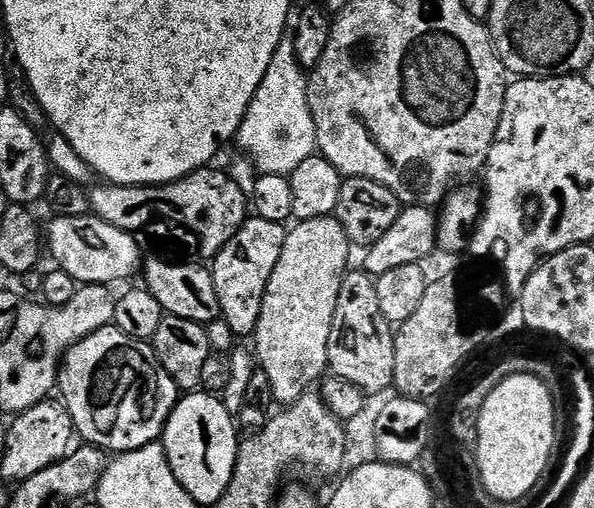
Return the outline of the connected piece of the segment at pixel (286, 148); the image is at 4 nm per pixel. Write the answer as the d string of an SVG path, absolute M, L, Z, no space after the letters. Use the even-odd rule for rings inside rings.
M292 35L281 37L275 58L271 58L263 81L249 103L235 140L251 158L260 175L289 177L295 166L299 166L299 162L307 162L307 158L317 152L315 118L309 105L307 72L302 68L299 58L295 58Z

